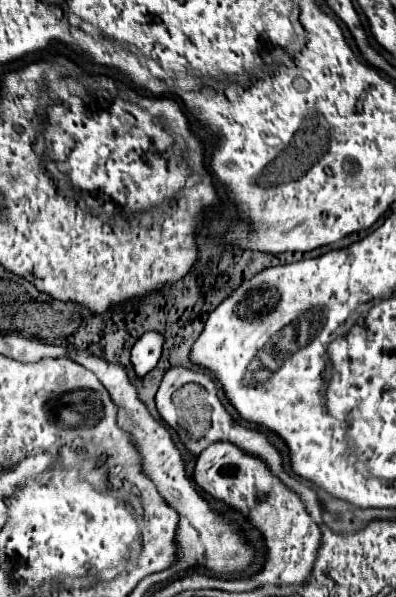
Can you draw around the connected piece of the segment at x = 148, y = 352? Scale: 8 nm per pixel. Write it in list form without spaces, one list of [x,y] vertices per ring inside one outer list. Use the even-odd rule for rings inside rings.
[[[148,331],[144,333],[132,347],[132,365],[136,375],[146,375],[152,371],[160,359],[164,345],[164,335],[158,331]]]

